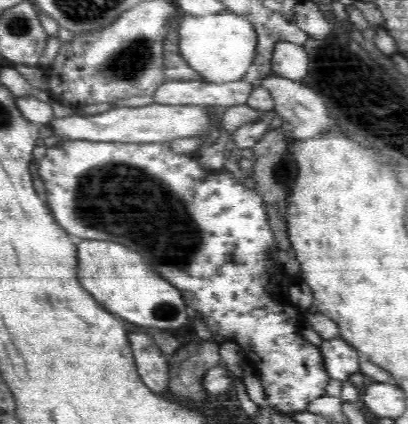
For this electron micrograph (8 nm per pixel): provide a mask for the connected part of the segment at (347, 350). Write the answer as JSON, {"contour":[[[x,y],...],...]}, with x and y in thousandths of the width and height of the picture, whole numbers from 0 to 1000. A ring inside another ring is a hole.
{"contour":[[[831,795],[794,802],[784,816],[784,835],[809,892],[843,901],[855,896],[860,882],[882,877],[880,833]]]}

